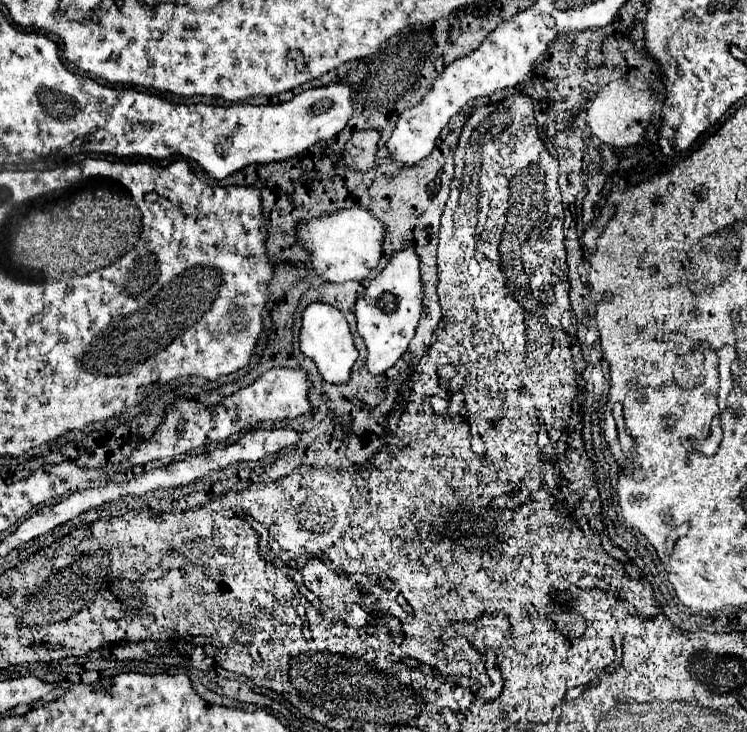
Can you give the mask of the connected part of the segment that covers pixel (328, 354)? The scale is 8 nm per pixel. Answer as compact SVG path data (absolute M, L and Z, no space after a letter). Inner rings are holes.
M323 302L309 304L303 312L301 352L317 364L323 380L329 382L329 384L349 382L351 368L353 368L353 364L359 356L359 352L353 344L353 334L349 330L349 324L347 324L345 316L337 308L333 308L331 304L323 304Z

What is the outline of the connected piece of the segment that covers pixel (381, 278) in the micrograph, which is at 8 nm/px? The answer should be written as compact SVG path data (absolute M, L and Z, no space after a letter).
M413 248L395 252L385 270L369 284L369 288L365 288L365 292L359 296L355 304L357 332L363 336L367 344L367 368L371 374L383 374L407 352L407 346L415 336L415 328L423 312L421 300L423 282L417 252Z

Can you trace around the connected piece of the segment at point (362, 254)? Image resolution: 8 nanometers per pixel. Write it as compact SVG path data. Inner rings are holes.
M349 208L299 224L299 240L305 242L305 246L311 250L317 274L327 278L329 282L365 280L381 260L383 238L385 224L363 208Z

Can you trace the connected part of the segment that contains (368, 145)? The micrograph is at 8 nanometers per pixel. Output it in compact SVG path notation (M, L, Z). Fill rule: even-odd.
M359 130L359 132L355 132L355 134L351 136L351 140L347 142L343 156L345 156L345 162L347 162L351 168L359 170L359 172L367 172L369 168L373 168L375 156L377 156L373 134L371 134L369 130Z

